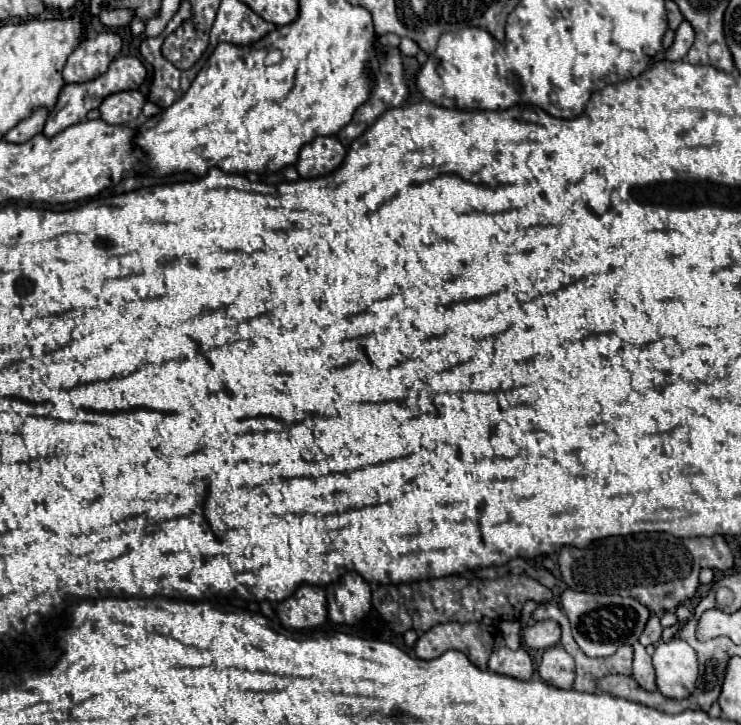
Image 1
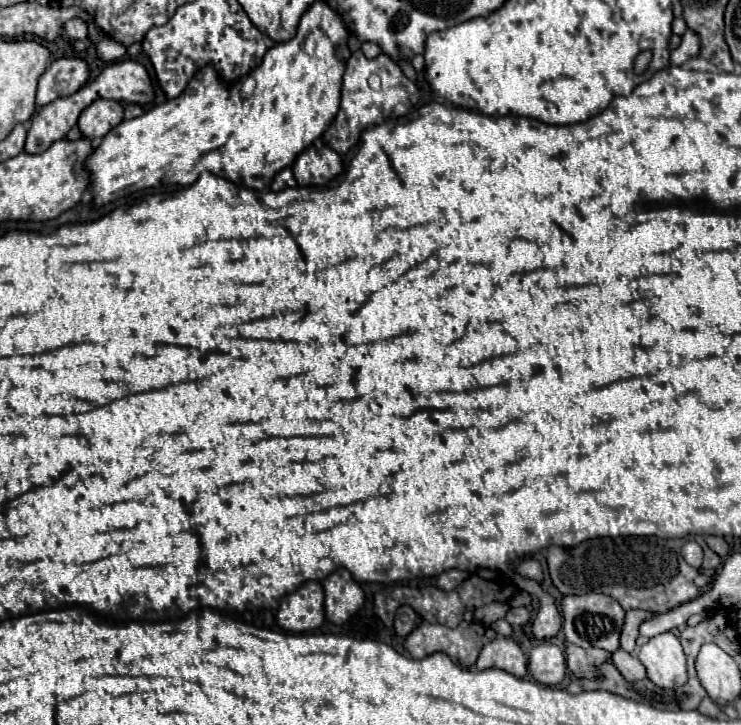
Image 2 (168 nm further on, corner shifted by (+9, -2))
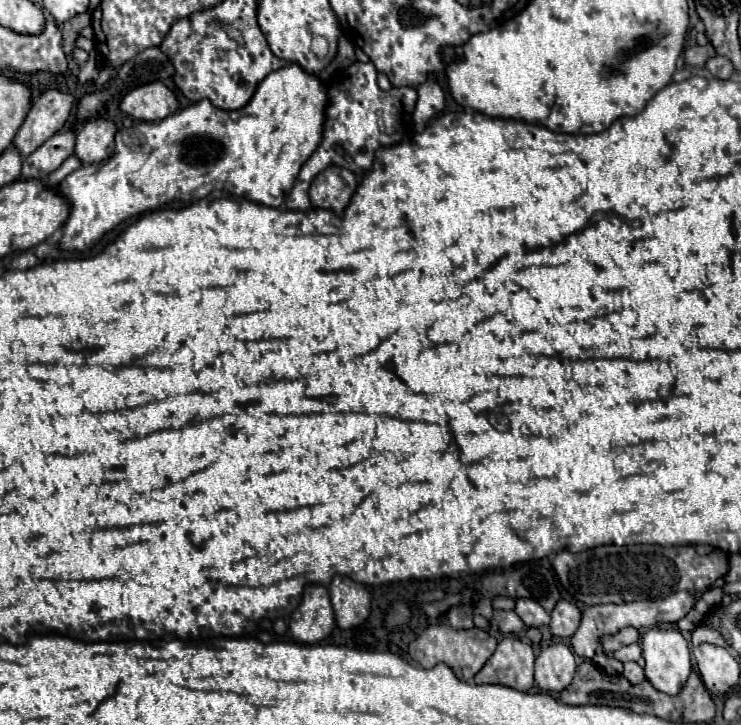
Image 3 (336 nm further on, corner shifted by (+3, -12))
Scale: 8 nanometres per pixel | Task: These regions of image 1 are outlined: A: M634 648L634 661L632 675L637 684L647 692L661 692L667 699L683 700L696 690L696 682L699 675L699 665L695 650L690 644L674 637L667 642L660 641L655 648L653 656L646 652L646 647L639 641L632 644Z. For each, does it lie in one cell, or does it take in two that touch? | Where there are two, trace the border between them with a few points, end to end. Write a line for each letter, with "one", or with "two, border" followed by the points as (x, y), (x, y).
A: two, border (651, 656), (655, 683), (658, 690)

